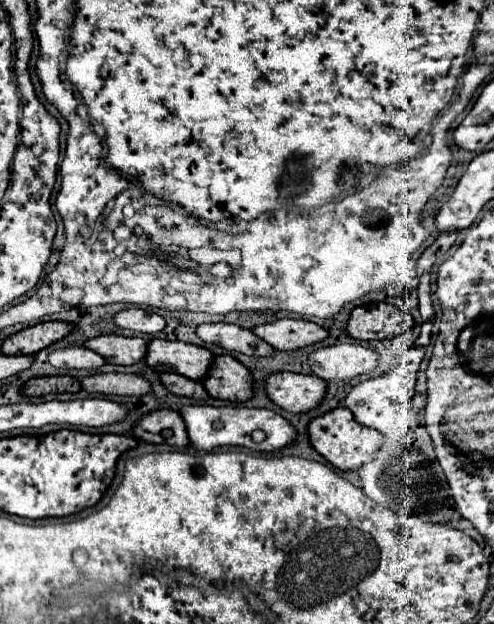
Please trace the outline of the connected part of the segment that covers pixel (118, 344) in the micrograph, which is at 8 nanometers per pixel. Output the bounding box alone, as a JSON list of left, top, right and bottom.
[84,335,146,365]

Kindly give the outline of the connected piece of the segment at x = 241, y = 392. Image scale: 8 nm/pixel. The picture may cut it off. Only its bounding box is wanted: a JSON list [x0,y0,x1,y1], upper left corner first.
[202,355,252,401]

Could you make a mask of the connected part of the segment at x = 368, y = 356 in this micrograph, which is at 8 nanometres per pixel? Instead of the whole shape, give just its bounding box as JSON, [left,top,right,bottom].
[308,343,378,381]

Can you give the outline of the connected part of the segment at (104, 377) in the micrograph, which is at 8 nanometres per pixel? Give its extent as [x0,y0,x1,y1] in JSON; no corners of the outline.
[80,373,150,395]

